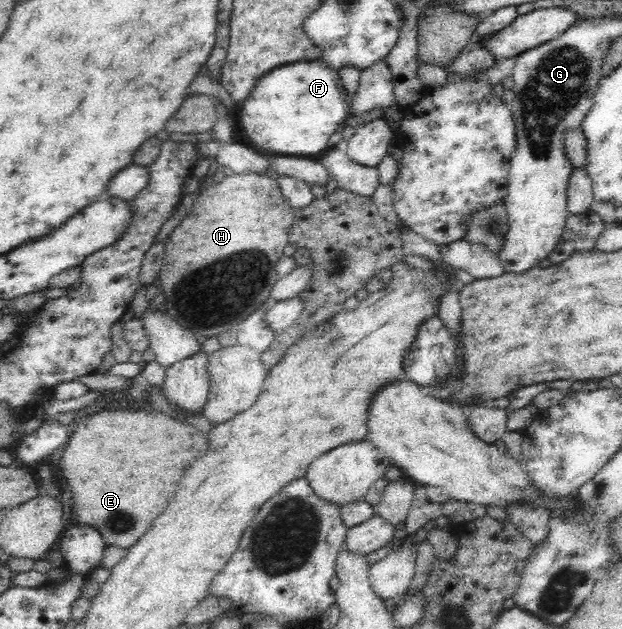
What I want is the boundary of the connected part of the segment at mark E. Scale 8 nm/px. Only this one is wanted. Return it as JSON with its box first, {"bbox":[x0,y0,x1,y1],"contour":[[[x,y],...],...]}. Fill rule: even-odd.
{"bbox":[61,410,209,549],"contour":[[[101,410],[93,416],[84,416],[83,411],[75,411],[73,424],[77,424],[77,428],[73,429],[71,440],[61,456],[63,476],[75,498],[75,504],[71,504],[75,510],[75,522],[99,530],[107,547],[129,549],[165,510],[183,472],[201,452],[209,448],[209,440],[195,426],[171,418],[163,412]]]}

